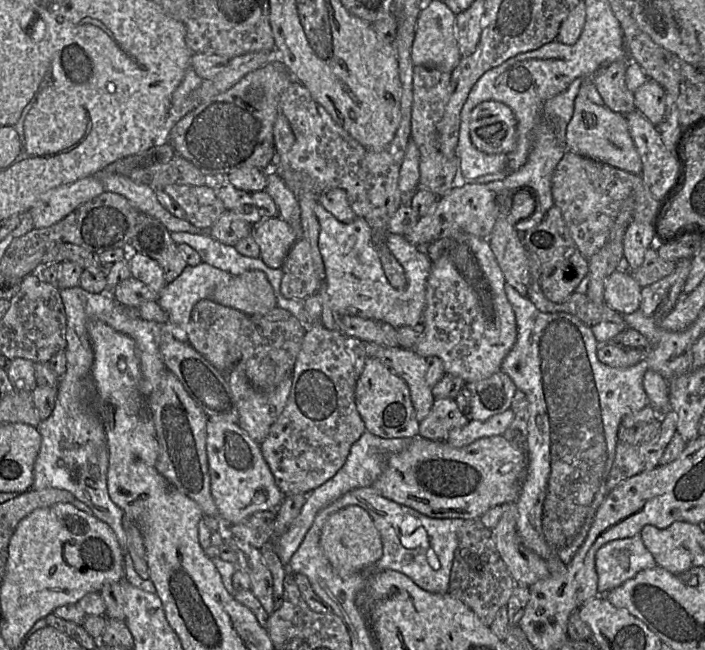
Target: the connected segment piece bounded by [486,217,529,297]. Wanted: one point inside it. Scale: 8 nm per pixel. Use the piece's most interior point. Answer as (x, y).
(505, 240)

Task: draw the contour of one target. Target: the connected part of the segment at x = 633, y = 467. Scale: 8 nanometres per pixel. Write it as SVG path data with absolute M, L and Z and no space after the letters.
M670 411L660 416L659 420L661 423L660 433L651 443L630 445L618 441L615 459L606 482L607 493L623 480L659 465L659 460L667 445L676 434L677 415Z

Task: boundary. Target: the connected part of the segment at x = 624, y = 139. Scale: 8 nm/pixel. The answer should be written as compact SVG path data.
M595 75L583 76L579 93L574 102L574 111L569 121L564 146L567 150L606 163L632 174L641 174L642 162L629 133L626 116L605 105L597 105L587 98L588 86L594 83Z

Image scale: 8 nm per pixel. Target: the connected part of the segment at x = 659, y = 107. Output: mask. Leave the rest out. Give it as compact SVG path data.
M647 81L634 92L635 110L657 126L666 110L666 90L656 81Z

